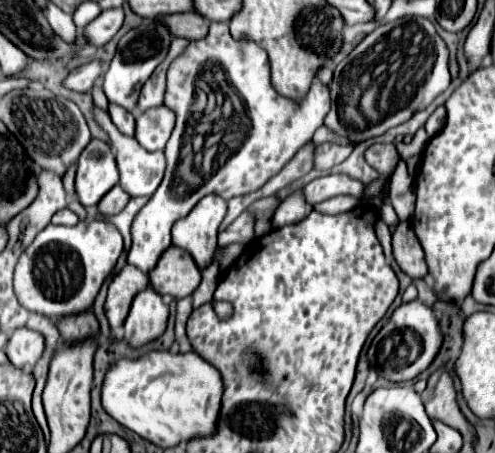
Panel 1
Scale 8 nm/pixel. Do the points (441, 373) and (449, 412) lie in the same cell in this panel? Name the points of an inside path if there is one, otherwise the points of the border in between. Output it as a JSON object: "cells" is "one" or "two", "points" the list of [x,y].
{"cells":"one","points":[[447,392]]}

